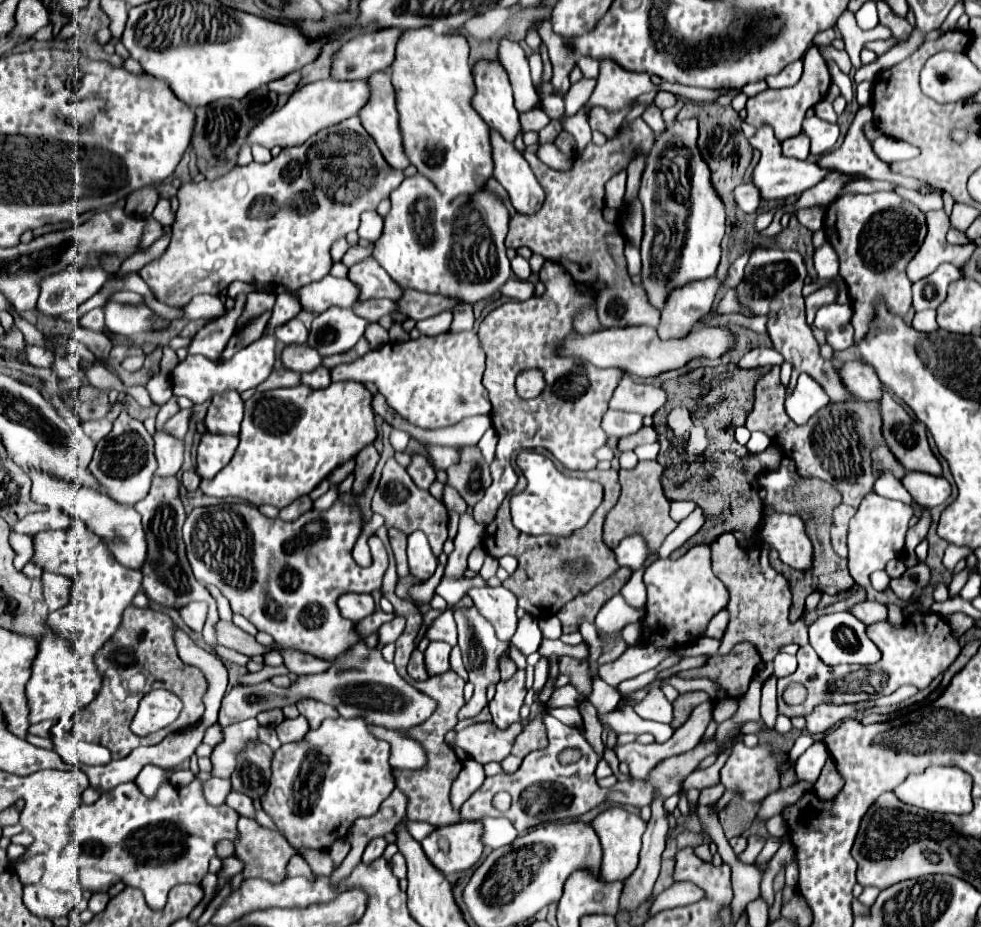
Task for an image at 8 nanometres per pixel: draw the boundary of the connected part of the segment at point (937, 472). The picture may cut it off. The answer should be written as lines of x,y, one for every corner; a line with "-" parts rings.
885,392
883,400
881,400
881,416
883,416
883,438
887,438
891,450
895,450
899,462
903,462
903,466
907,470
925,472
925,474
933,474
933,476
943,476
941,462
937,460
937,456
929,448
927,428
917,418
913,418
901,404
897,404
889,396
889,392

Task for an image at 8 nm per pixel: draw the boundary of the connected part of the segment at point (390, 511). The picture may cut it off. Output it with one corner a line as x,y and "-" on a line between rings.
389,458
383,466
383,476
379,480
379,488
373,496
373,504
371,504
373,512
385,516
387,520
387,528
397,526
399,530
403,530
405,534
411,534
415,530
423,530
429,538
429,544
433,548
433,552
439,556
443,552
443,544
447,540
447,522
449,522
449,514
447,508
443,506
443,502
435,500
429,492
419,490
411,476
407,474
407,470
403,466
397,464
395,458

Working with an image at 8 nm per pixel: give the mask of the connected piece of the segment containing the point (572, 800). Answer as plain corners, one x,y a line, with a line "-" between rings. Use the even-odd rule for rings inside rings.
545,714
545,728
549,732
549,746
545,750
529,752
523,758
523,764
519,766
515,774
485,778
483,786
461,806
463,820
479,820
479,818
491,816
493,796
501,790
507,790
511,794
511,808
505,812
505,818
509,818
517,830
525,830
525,828
531,828
543,822
577,818
589,812
591,808
599,806
603,800
607,800
609,790
601,788
595,778
597,754
587,744
587,740
577,730
561,724
559,720
555,720
549,714
-
563,748
579,748
583,752
581,760
577,760
575,764
563,766
557,758

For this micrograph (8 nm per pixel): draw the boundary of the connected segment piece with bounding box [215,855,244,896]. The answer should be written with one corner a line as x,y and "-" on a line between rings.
235,855
223,859
223,870
217,873
218,887
215,896
219,893
219,890
223,888
227,879
241,872
243,868
244,863
241,860
239,860

